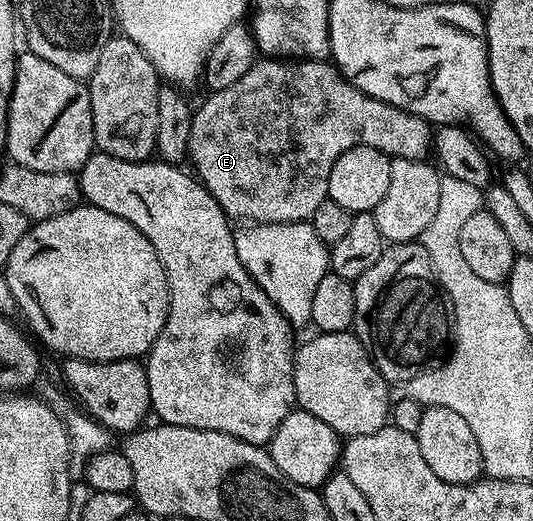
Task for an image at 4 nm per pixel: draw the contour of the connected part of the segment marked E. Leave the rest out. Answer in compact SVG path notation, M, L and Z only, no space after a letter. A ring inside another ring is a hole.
M258 60L231 88L208 96L210 98L193 112L187 162L197 181L221 205L225 215L230 220L242 218L245 224L312 219L322 197L329 193L329 177L335 160L351 148L375 148L390 160L425 160L433 148L435 130L430 123L403 108L395 108L395 104L359 92L336 66L325 60Z

